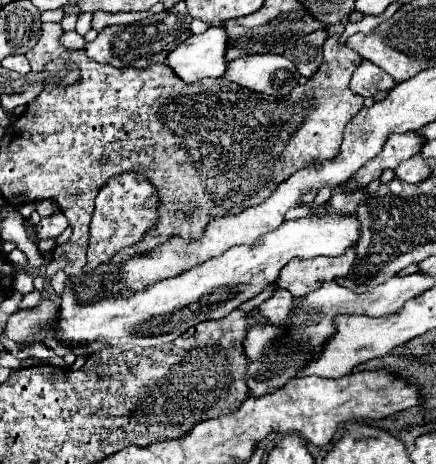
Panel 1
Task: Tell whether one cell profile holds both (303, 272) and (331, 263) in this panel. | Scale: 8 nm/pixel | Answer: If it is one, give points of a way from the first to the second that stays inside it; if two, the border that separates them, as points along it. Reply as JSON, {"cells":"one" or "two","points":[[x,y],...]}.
{"cells":"one","points":[[312,266]]}

